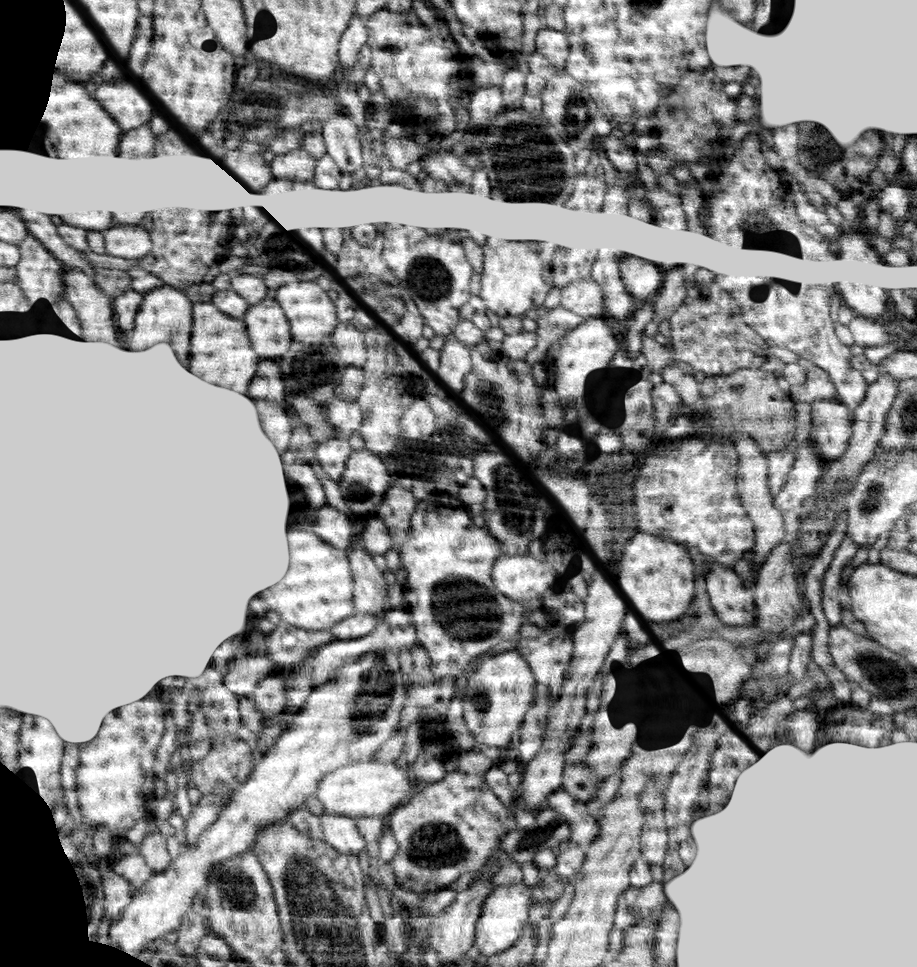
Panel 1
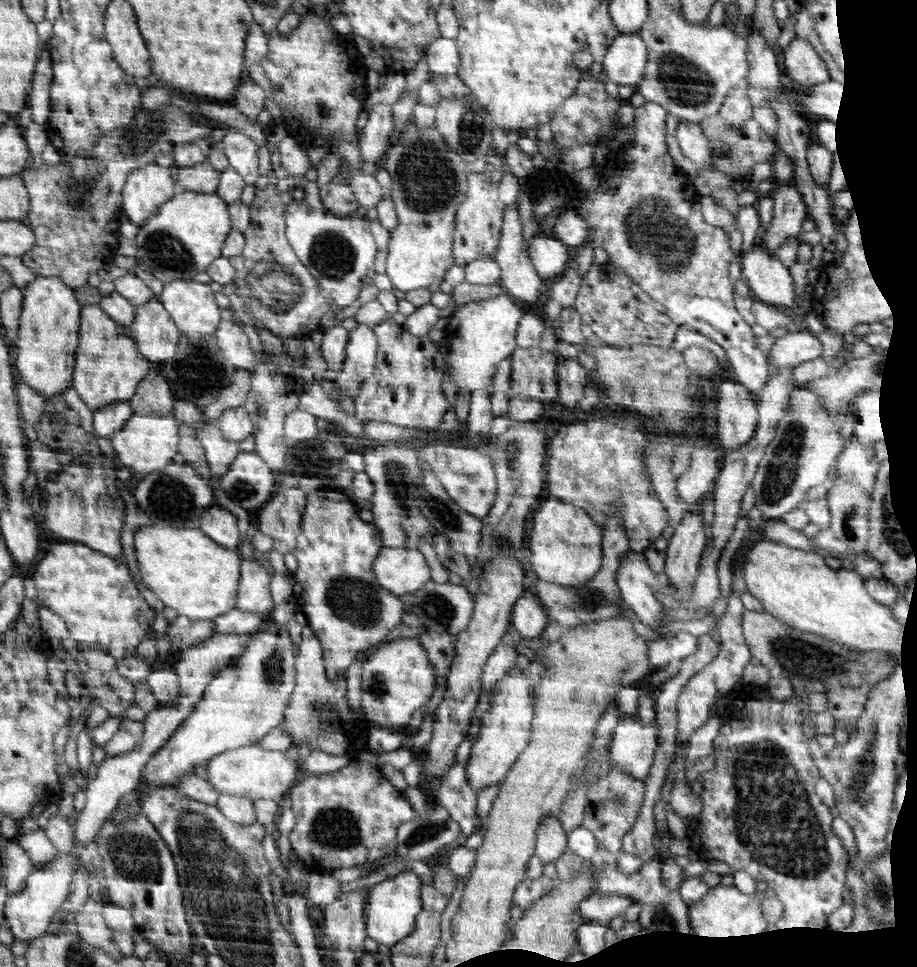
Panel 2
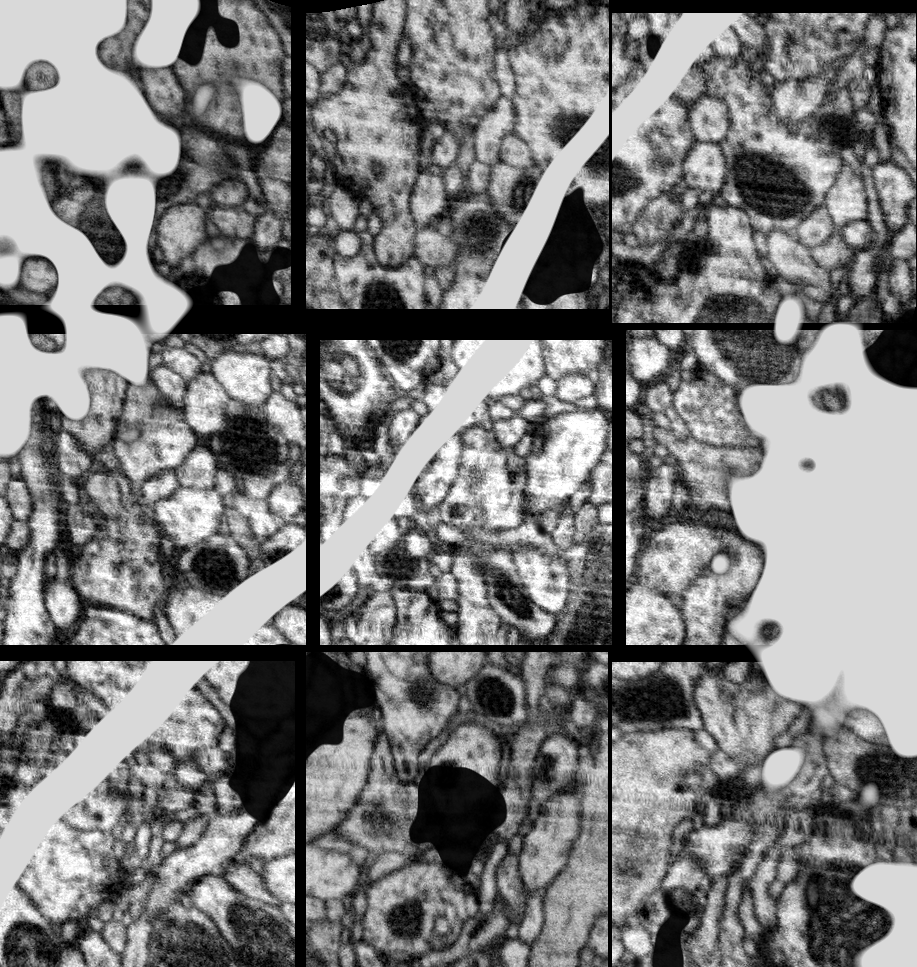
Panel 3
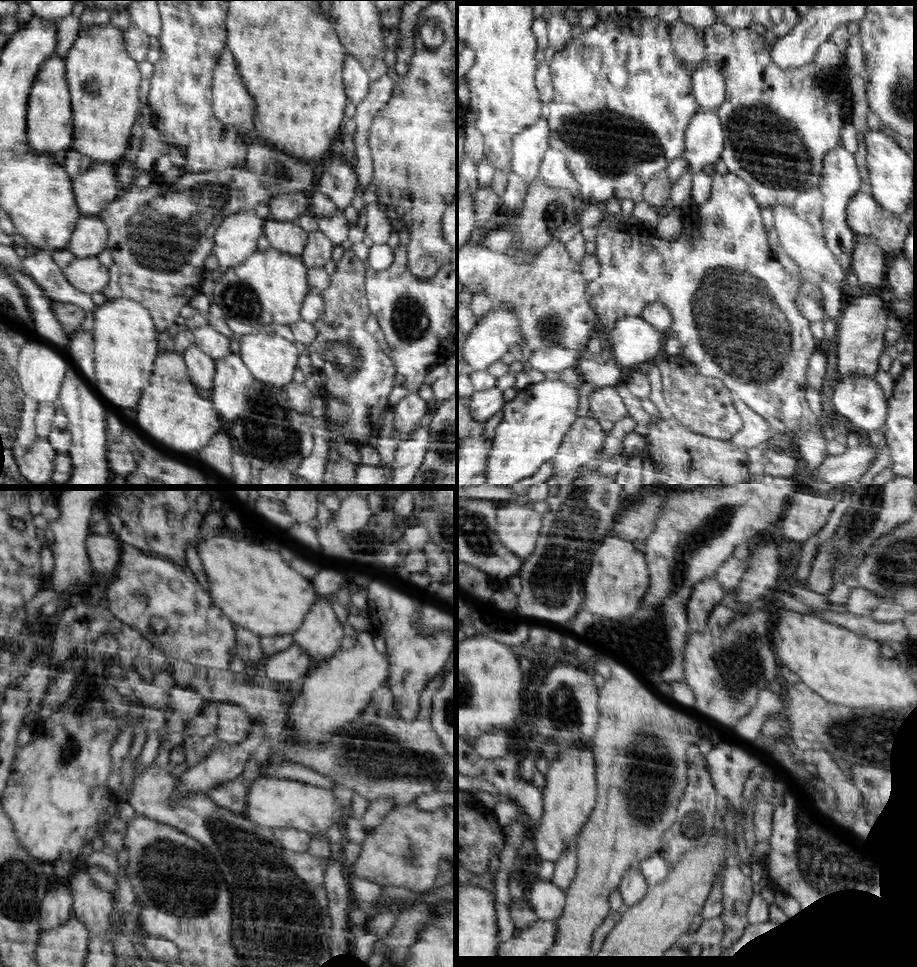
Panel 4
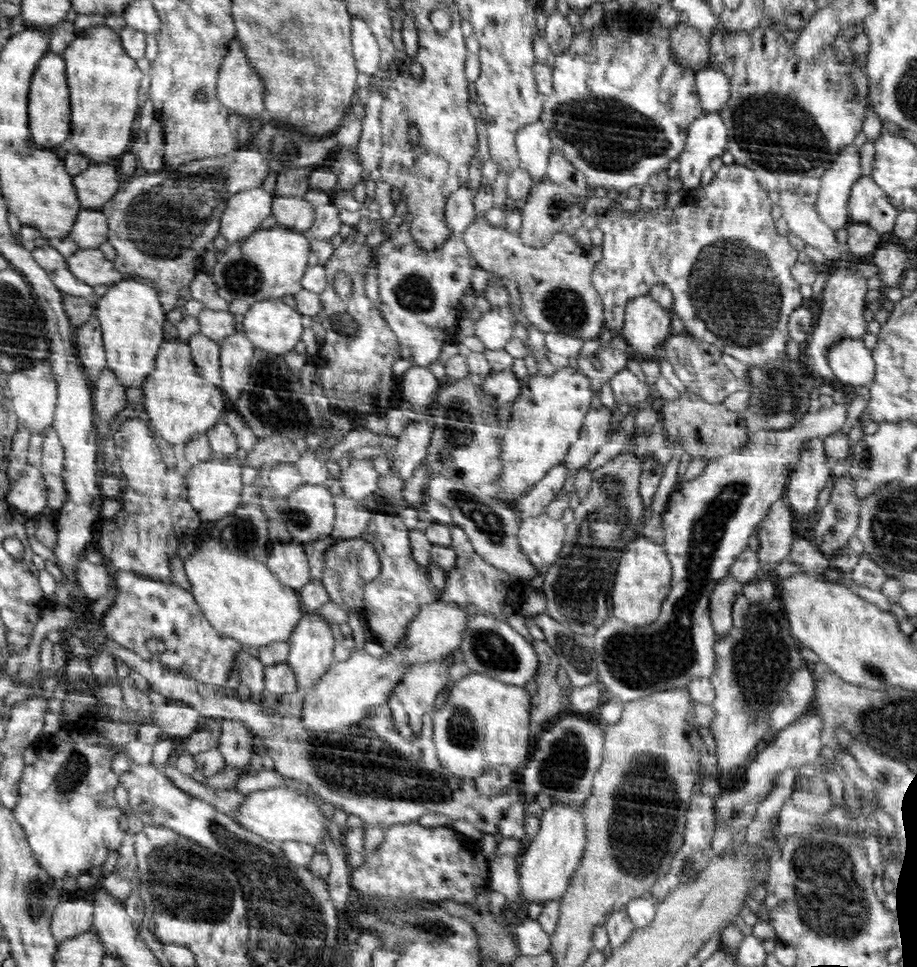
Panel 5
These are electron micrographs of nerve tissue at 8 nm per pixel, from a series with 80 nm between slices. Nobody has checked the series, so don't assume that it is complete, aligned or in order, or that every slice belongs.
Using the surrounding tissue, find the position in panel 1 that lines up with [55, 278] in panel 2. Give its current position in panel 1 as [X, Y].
[170, 282]

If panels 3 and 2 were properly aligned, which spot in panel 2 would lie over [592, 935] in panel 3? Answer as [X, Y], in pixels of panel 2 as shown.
[537, 847]

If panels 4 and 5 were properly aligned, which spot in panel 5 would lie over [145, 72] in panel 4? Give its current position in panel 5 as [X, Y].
[144, 67]

